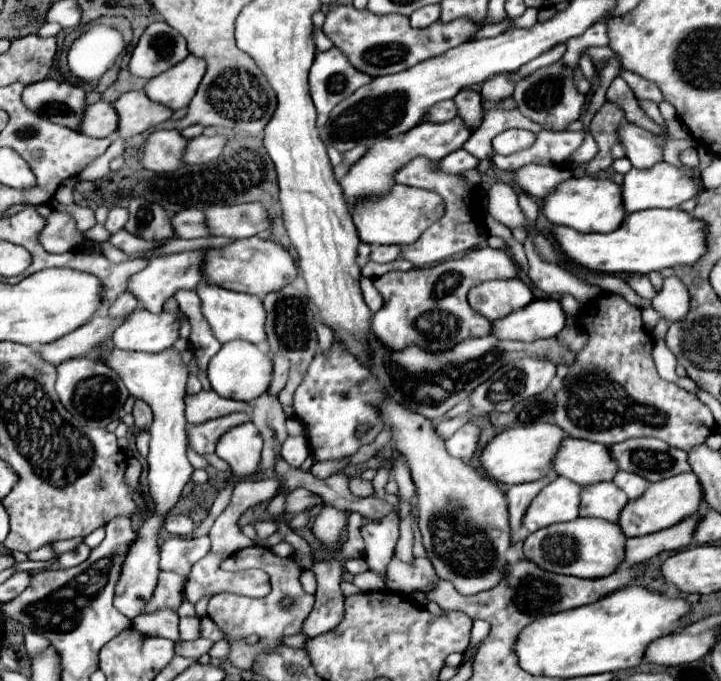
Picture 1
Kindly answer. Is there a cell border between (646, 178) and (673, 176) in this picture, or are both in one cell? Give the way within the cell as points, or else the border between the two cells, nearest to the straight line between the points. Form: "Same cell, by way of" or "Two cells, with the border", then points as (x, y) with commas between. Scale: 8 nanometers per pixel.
Same cell, by way of (660, 183)

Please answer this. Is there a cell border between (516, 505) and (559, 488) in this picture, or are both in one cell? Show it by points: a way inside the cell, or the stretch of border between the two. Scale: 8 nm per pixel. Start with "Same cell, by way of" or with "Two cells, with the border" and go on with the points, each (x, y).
Two cells, with the border (523, 526), (522, 521), (525, 512), (528, 510), (533, 498), (557, 476)

